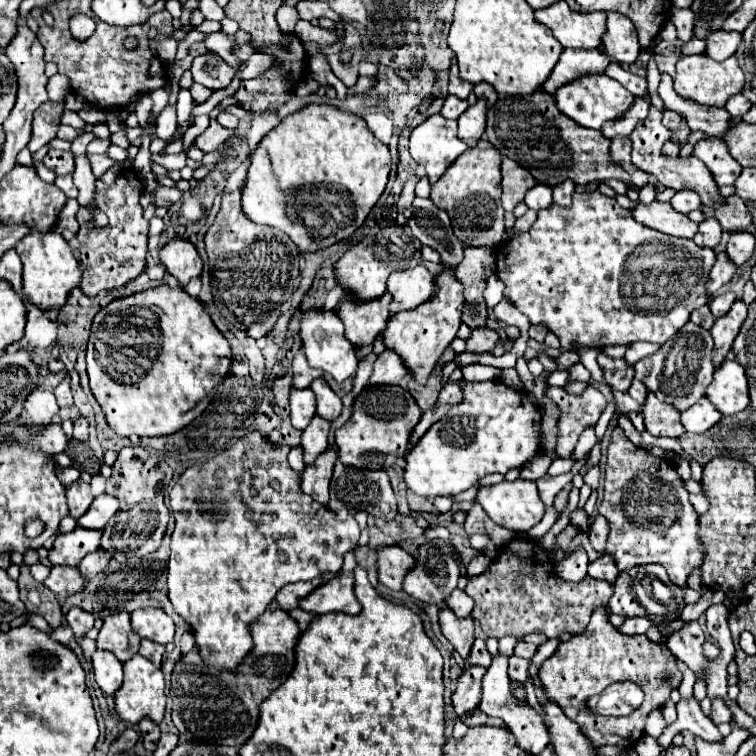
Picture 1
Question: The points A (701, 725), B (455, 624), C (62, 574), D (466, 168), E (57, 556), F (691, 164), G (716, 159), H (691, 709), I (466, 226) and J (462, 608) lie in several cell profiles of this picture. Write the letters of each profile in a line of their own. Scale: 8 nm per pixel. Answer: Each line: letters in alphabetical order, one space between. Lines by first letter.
A H
B
C
D I
E
F
G
J

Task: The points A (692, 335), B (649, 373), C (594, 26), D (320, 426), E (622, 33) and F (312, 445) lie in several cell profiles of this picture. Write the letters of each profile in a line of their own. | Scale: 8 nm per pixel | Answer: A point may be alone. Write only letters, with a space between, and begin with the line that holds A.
A B
C
D F
E

